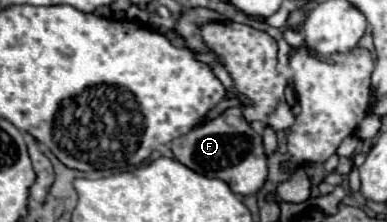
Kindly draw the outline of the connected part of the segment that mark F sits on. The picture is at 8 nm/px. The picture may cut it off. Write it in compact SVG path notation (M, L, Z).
M223 118L211 120L203 126L195 126L183 138L175 138L175 142L171 142L171 150L175 160L185 164L193 172L209 178L219 178L227 182L235 194L241 196L255 194L267 178L267 156L263 150L263 138L247 122L229 126Z

